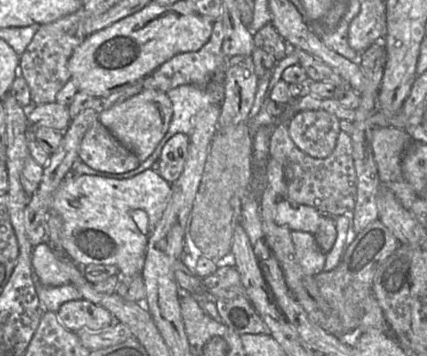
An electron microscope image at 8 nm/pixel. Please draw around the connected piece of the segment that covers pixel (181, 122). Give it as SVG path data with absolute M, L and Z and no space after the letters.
M220 84L218 91L205 91L194 85L181 85L169 90L166 94L171 101L173 114L169 129L158 143L153 153L143 161L138 169L126 173L114 174L116 180L133 177L147 169L158 160L165 143L175 134L183 133L190 135L193 130L192 118L202 109L209 105L221 106L224 99L225 84Z

